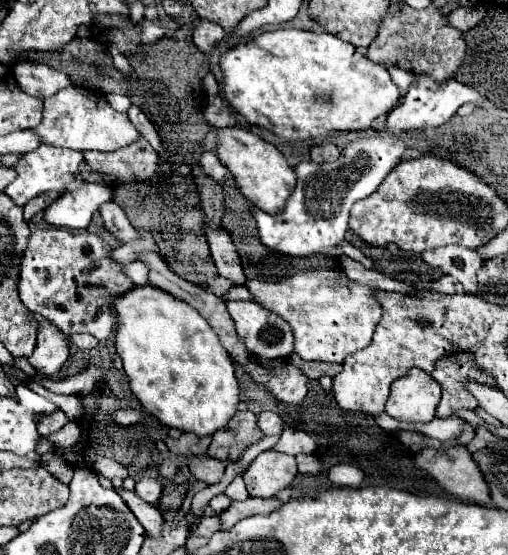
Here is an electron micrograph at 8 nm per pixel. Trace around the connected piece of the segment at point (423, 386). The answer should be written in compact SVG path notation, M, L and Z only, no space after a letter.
M409 370L391 386L385 412L397 420L431 422L441 400L441 386L423 370Z

